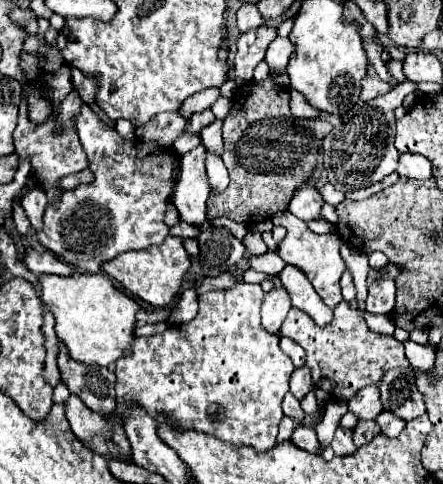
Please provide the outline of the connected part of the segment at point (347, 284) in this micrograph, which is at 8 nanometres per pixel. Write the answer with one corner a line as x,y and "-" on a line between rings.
345,270
341,276
341,288
343,288
343,300
351,302
353,294
355,294
355,286
353,286
353,278
351,278
349,270

